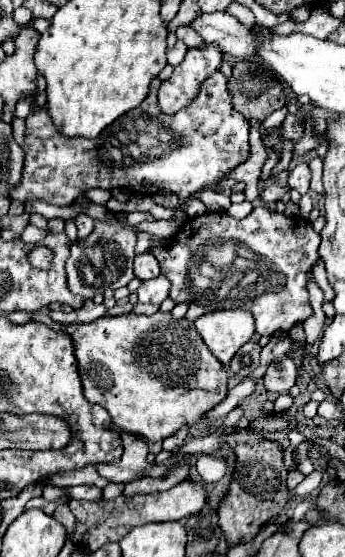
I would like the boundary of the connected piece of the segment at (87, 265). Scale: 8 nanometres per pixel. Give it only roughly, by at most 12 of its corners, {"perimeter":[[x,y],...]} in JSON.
{"perimeter":[[94,221],[66,261],[72,293],[92,299],[134,279],[138,229]]}

